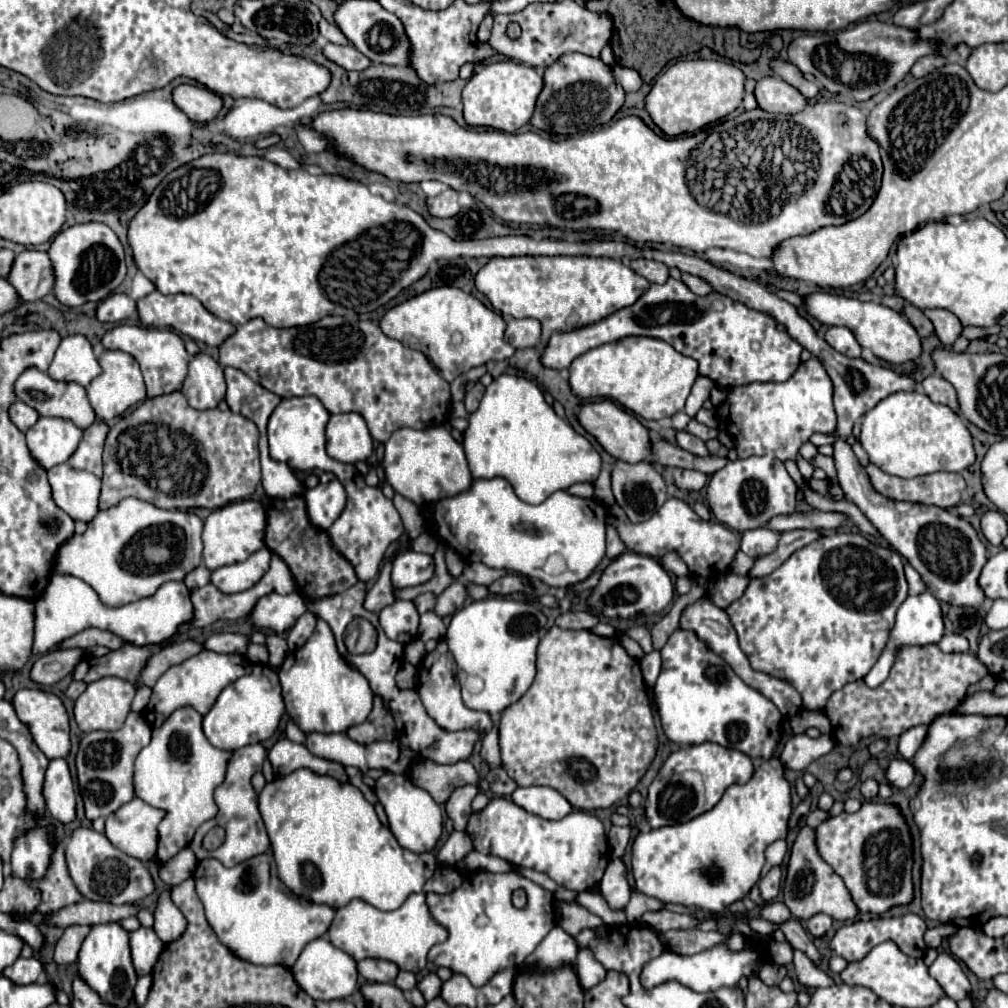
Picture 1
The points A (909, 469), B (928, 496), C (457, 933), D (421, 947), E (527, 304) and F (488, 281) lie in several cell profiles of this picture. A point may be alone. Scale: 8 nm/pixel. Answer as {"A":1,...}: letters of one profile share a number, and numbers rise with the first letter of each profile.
{"A":1,"B":2,"C":3,"D":4,"E":5,"F":5}

